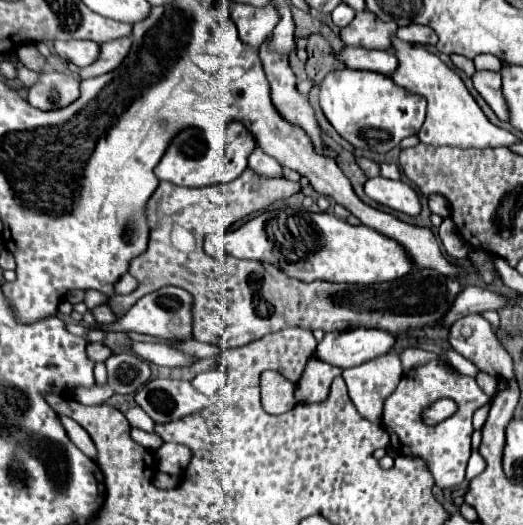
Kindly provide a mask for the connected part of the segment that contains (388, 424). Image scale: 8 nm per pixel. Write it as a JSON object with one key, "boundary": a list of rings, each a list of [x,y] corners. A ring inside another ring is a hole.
{"boundary":[[[431,362],[403,374],[395,392],[385,400],[382,424],[391,438],[391,448],[401,456],[417,456],[427,464],[435,484],[443,490],[451,490],[465,480],[467,460],[471,456],[471,434],[473,412],[487,402],[487,394],[477,386],[475,378],[463,374],[451,374],[441,362]],[[439,398],[449,398],[457,404],[457,412],[447,420],[429,426],[423,422],[423,412]]]}

